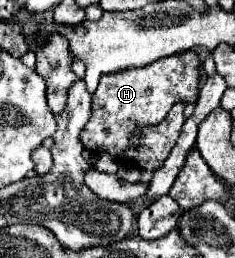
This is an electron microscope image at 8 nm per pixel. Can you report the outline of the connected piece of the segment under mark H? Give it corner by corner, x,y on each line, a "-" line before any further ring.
187,50
177,56
161,58
141,70
123,70
117,74
107,74
99,82
97,92
93,94
93,112
81,132
81,140
87,150
111,152
117,160
127,148
137,146
137,126
161,122
173,104
177,102
195,102
199,90
199,70
201,62
195,52

